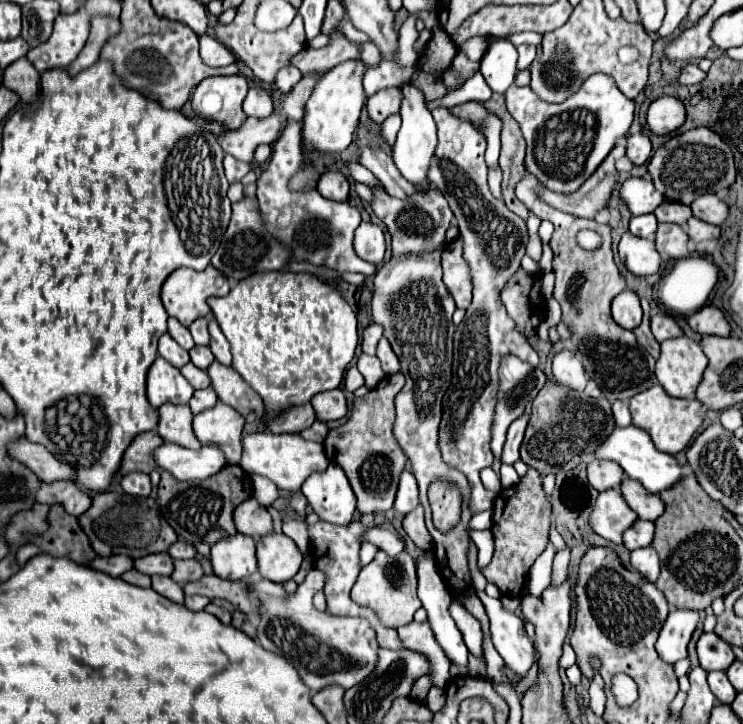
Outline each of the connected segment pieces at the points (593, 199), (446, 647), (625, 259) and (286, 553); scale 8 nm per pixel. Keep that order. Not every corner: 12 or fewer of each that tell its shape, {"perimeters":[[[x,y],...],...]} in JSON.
{"perimeters":[[[617,144],[577,192],[541,190],[543,202],[579,218],[607,206],[615,186]],[[429,552],[417,566],[419,600],[451,664],[469,650],[449,614],[447,590]],[[625,232],[619,258],[635,276],[655,274],[655,242]],[[273,532],[257,542],[263,578],[287,582],[303,554],[289,536]]]}

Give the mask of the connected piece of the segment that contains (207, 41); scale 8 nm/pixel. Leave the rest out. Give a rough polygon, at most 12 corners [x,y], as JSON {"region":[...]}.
{"region":[[207,34],[201,58],[209,66],[235,62],[231,50]]}

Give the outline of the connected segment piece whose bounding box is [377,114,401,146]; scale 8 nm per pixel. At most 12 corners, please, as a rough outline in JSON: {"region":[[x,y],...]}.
{"region":[[393,114],[379,126],[379,136],[389,146],[399,132],[399,114]]}

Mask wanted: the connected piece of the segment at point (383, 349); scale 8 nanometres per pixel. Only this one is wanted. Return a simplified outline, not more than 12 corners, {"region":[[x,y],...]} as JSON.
{"region":[[385,338],[377,344],[383,372],[397,374],[399,360]]}

